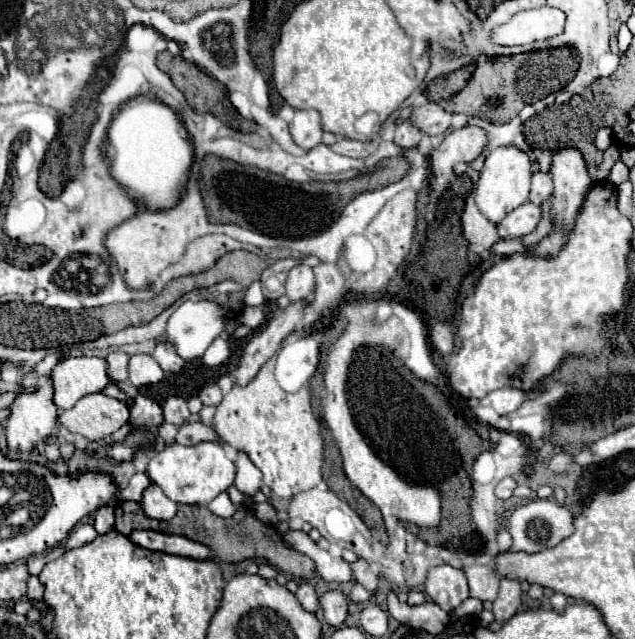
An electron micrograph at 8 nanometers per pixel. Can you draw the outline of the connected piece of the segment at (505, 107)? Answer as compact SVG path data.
M556 48L556 50L536 50L528 54L502 56L490 62L488 58L478 58L478 68L466 88L442 102L442 108L452 114L480 116L486 122L506 124L522 110L522 104L532 104L536 100L546 98L552 92L566 88L578 70L578 54L572 48Z

